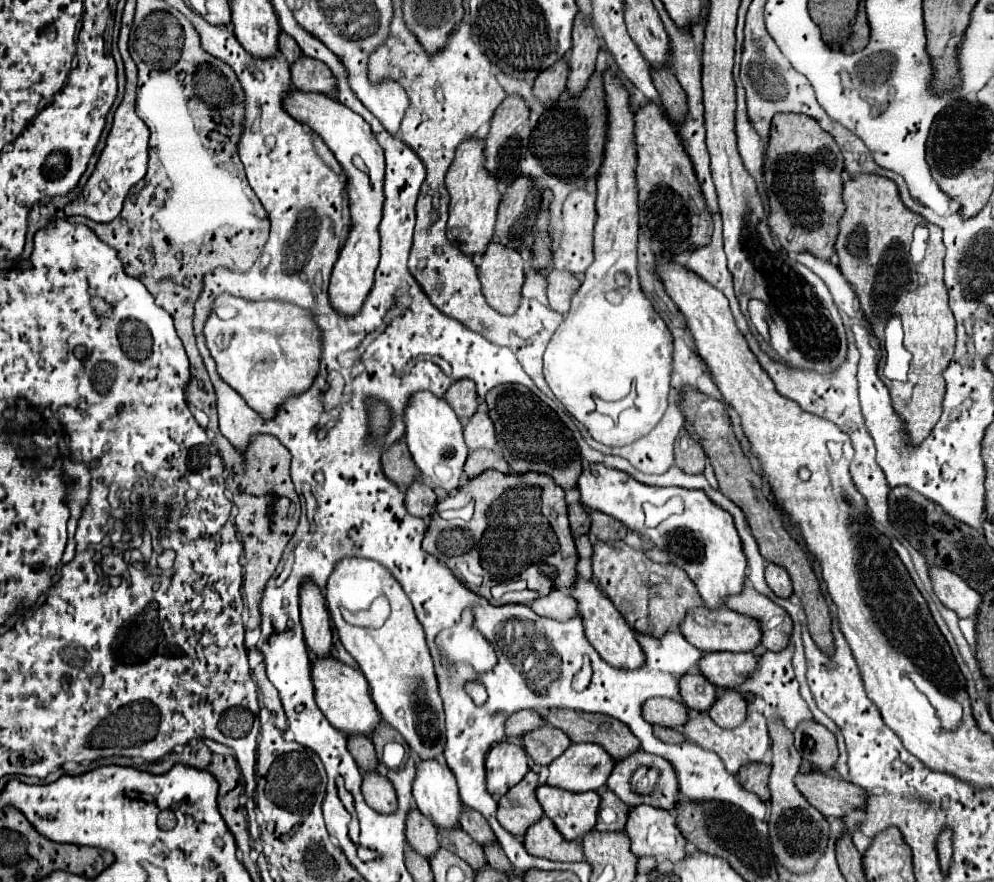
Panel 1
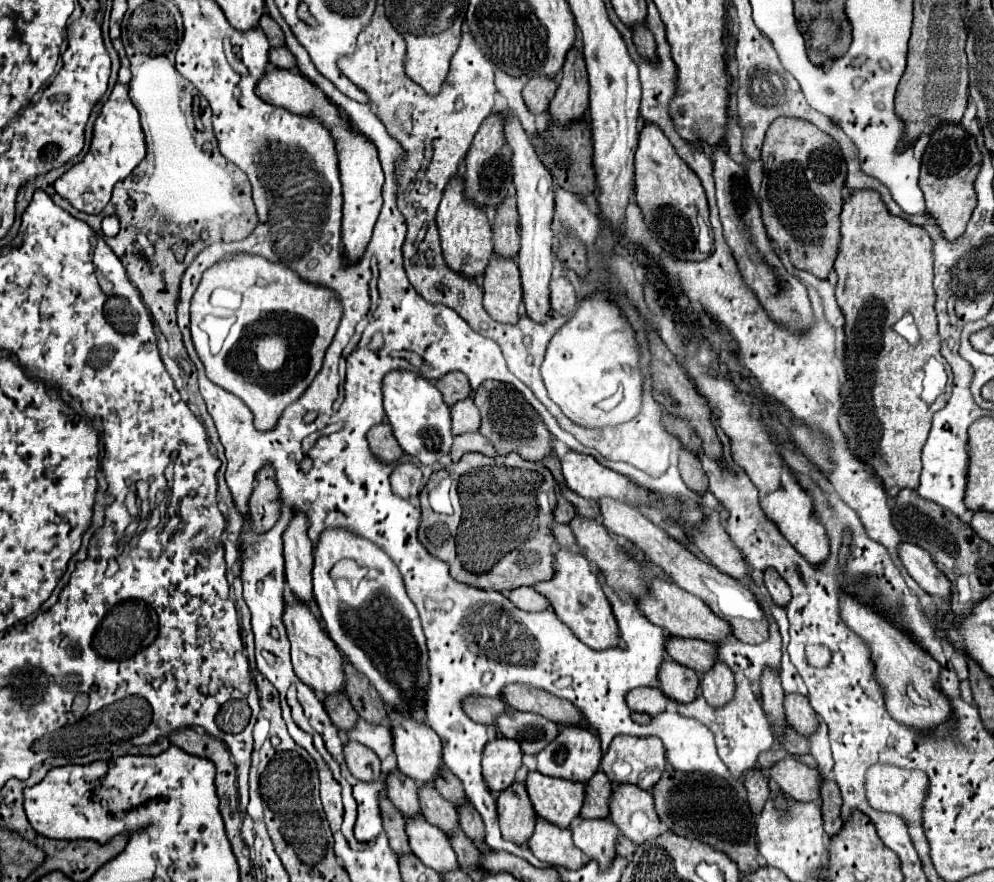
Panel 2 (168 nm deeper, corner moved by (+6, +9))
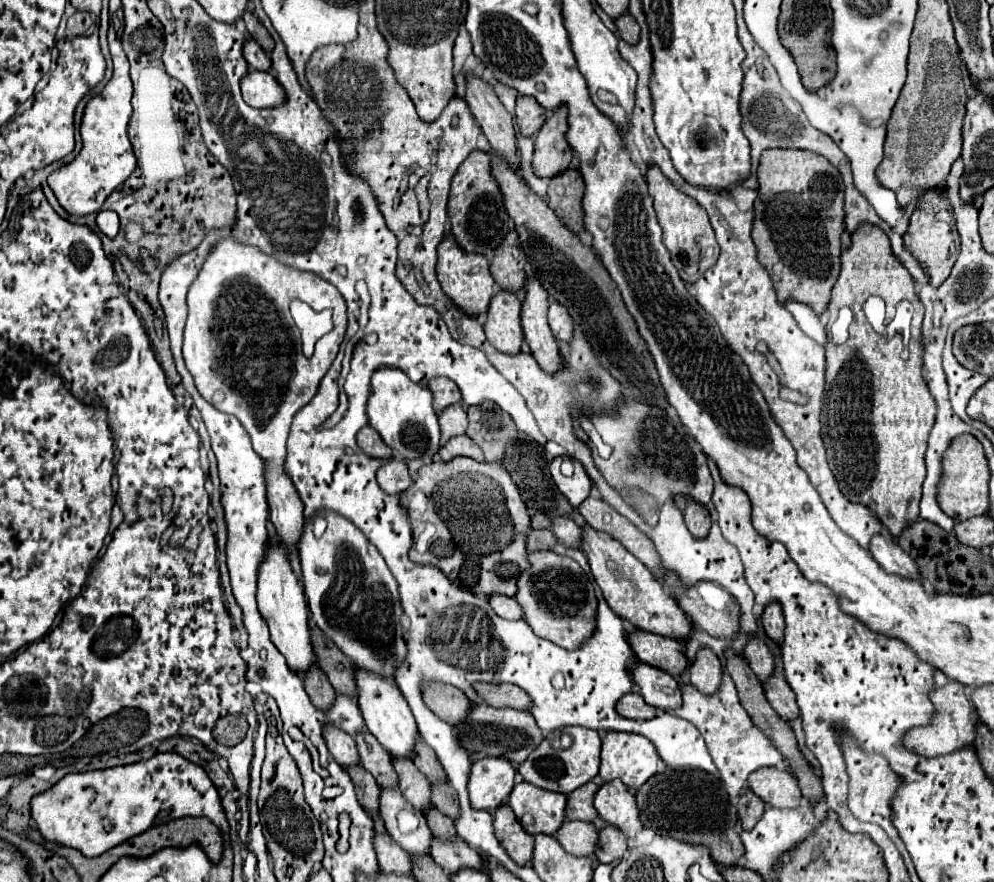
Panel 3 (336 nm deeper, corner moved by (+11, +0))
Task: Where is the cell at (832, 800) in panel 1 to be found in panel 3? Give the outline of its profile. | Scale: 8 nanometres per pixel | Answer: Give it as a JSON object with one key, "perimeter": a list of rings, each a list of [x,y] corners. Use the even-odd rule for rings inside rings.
{"perimeter":[[[762,767],[748,775],[748,787],[770,807],[798,807],[800,787],[792,773],[776,767]]]}

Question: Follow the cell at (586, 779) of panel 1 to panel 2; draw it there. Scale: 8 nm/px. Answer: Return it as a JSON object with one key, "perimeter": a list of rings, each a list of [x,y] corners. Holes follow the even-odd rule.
{"perimeter":[[[567,726],[559,732],[559,736],[545,746],[539,754],[537,754],[537,770],[545,776],[553,776],[553,778],[563,778],[563,780],[575,780],[575,782],[589,782],[591,776],[599,770],[599,762],[601,762],[601,744],[599,744],[599,736],[589,730],[589,728],[579,728],[579,726]]]}

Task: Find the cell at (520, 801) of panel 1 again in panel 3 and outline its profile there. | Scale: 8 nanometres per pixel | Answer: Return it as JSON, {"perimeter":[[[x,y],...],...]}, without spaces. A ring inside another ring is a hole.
{"perimeter":[[[502,805],[494,813],[494,831],[500,845],[510,853],[518,865],[526,865],[532,859],[534,837],[528,835],[508,805]]]}

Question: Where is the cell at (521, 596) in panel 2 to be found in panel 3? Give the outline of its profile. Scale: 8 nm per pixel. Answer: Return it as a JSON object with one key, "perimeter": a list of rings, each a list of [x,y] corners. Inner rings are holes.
{"perimeter":[[[492,593],[488,595],[488,603],[494,609],[494,613],[500,615],[502,619],[522,619],[522,609],[514,597]]]}

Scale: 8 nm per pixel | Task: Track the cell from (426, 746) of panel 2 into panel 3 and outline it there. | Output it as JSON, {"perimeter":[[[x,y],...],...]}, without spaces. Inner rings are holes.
{"perimeter":[[[354,669],[356,673],[356,689],[360,689],[358,693],[358,707],[360,707],[360,713],[364,717],[364,723],[368,727],[368,731],[382,743],[382,747],[392,755],[392,757],[412,757],[414,755],[414,743],[416,743],[416,737],[418,737],[418,727],[416,727],[416,721],[412,717],[412,711],[408,709],[408,703],[404,699],[404,695],[400,693],[400,689],[396,687],[394,681],[384,681],[382,677],[376,677],[376,673],[368,673],[364,669]]]}

